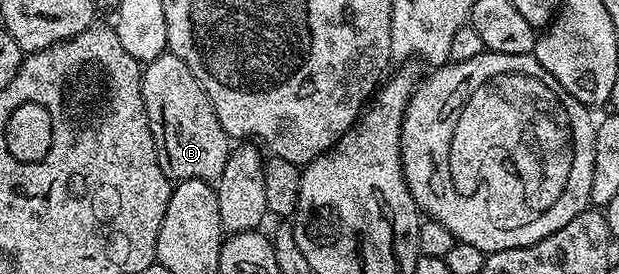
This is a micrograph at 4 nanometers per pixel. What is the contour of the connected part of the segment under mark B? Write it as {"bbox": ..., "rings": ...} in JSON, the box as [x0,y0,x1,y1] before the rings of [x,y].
{"bbox":[141,53,231,182],"rings":[[[160,53],[154,61],[144,66],[141,97],[145,100],[150,122],[159,126],[159,149],[170,178],[177,181],[199,179],[216,182],[223,175],[223,167],[227,167],[231,139],[223,131],[211,107],[211,99],[207,99],[199,79],[191,75],[187,63],[183,63],[183,59],[174,53]]]}

